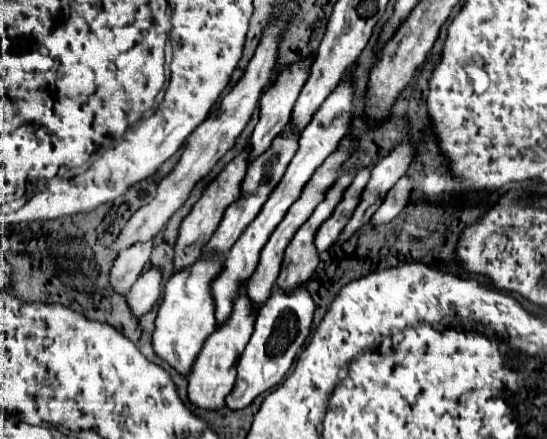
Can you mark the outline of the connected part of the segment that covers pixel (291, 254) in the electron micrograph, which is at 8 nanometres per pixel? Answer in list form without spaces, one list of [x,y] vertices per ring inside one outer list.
[[[340,174],[340,178],[334,182],[334,186],[326,192],[326,198],[316,206],[316,210],[312,212],[312,216],[298,228],[298,234],[294,234],[294,238],[290,240],[290,246],[288,246],[286,252],[284,252],[282,270],[280,270],[278,282],[276,282],[276,286],[278,286],[280,290],[290,292],[290,290],[294,290],[294,288],[306,284],[306,282],[310,280],[310,276],[314,274],[314,270],[316,270],[316,266],[318,266],[318,252],[316,252],[316,248],[314,248],[314,234],[316,234],[318,226],[334,212],[334,208],[336,208],[338,202],[342,200],[342,194],[344,194],[346,186],[352,182],[352,178],[354,178],[354,174]]]

